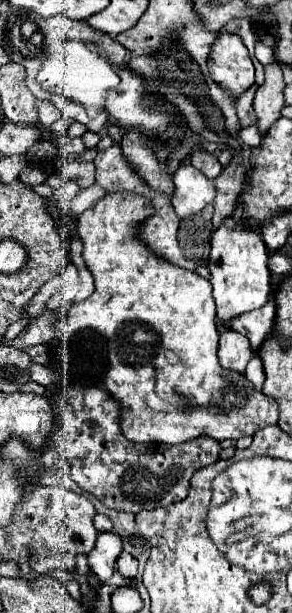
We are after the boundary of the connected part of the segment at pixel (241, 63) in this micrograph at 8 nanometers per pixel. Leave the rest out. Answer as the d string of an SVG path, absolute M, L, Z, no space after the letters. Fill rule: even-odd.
M227 30L217 34L207 58L211 78L221 84L231 96L241 96L253 80L253 62L243 40Z

